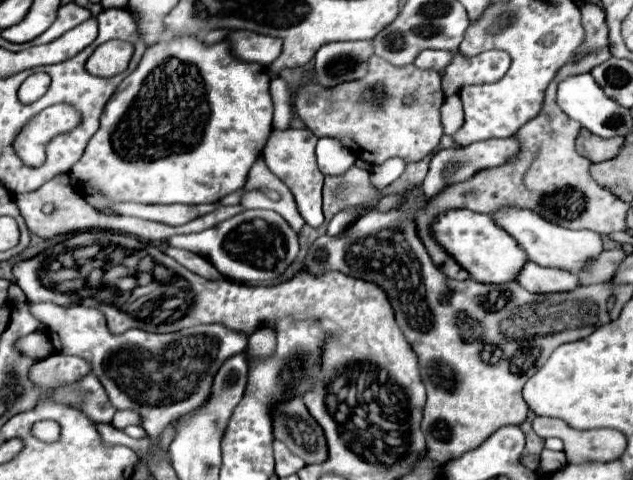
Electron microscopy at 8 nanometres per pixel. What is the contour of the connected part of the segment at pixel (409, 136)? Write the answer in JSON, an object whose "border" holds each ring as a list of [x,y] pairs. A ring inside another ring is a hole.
{"border":[[[373,56],[369,60],[369,74],[363,80],[323,88],[311,76],[313,72],[305,76],[307,84],[295,96],[295,110],[315,136],[339,138],[353,154],[365,154],[369,164],[383,164],[395,156],[405,162],[417,162],[439,146],[443,136],[439,108],[445,100],[439,72],[419,70],[417,66],[393,68],[387,60]],[[407,94],[415,96],[415,104],[403,104]]]}

